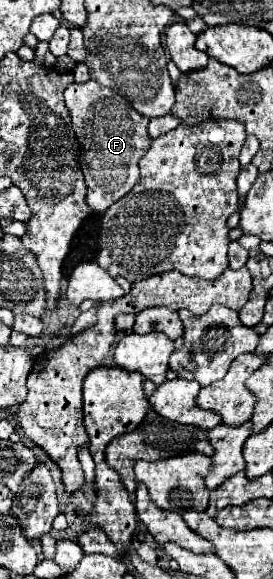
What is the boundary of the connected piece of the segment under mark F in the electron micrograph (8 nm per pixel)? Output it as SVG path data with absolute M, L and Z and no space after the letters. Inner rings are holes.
M89 80L85 84L71 84L65 90L65 104L71 112L71 120L73 120L73 128L79 140L79 164L85 176L85 184L87 184L87 204L93 212L105 212L113 202L121 200L139 180L139 158L147 152L149 144L151 144L151 136L147 134L147 124L149 118L139 114L133 104L129 100L125 100L121 94L117 94L115 90L103 88L97 82Z

